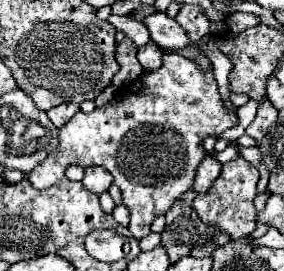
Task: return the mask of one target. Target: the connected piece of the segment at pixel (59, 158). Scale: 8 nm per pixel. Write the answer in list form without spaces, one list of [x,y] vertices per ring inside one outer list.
[[[165,54],[163,66],[153,72],[143,72],[135,82],[117,90],[115,98],[103,106],[95,108],[93,112],[77,112],[63,128],[61,128],[61,142],[55,152],[51,152],[29,176],[27,180],[39,188],[47,190],[57,180],[63,180],[67,166],[101,166],[113,174],[113,182],[123,192],[123,204],[129,208],[131,222],[129,232],[139,240],[151,232],[151,222],[155,216],[165,214],[173,202],[193,186],[197,168],[205,158],[203,140],[207,136],[219,136],[221,132],[233,128],[239,122],[237,112],[229,110],[221,94],[217,90],[217,82],[213,76],[213,68],[201,70],[201,66],[181,54]]]

